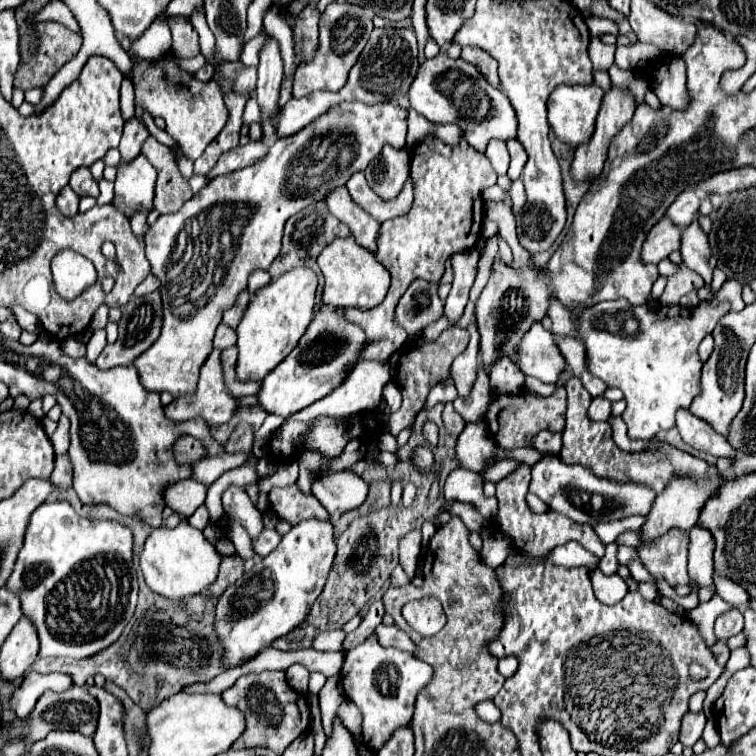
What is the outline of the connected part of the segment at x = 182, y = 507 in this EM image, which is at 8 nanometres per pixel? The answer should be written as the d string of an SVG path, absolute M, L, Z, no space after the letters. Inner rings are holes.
M184 479L174 485L170 485L164 493L166 505L172 509L178 509L184 515L190 515L200 507L206 499L206 485L194 481L194 479Z

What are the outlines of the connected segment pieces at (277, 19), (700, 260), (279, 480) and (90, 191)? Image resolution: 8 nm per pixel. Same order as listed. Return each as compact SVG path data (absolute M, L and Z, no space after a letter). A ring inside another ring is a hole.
M278 5L270 7L270 11L266 11L266 15L264 15L264 29L266 29L266 31L278 41L278 45L280 45L280 53L282 53L282 61L284 62L284 77L292 77L296 71L292 29L290 29L288 23L284 21Z
M690 223L690 227L686 227L682 231L682 245L680 245L680 253L682 253L682 263L696 271L698 275L704 277L706 285L710 285L712 281L712 267L710 267L710 245L708 245L708 235L702 231L702 227L696 223Z
M286 461L280 465L280 469L265 479L259 487L263 493L268 493L273 486L285 487L294 485L298 479L298 463L296 461Z
M78 167L72 177L70 177L70 187L80 195L92 195L92 197L98 197L98 183L94 181L92 173L88 167Z

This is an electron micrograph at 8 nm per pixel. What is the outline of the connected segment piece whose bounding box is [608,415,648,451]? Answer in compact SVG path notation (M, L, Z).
M611 415L608 422L612 427L614 443L622 451L642 451L642 449L646 449L648 441L632 441L632 439L628 439L628 435L626 435L626 423L621 416Z

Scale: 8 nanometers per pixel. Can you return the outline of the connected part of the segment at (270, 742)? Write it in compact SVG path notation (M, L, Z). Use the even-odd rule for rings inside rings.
M262 671L262 673L242 675L230 689L222 693L222 699L226 705L232 705L244 711L244 719L246 719L246 731L230 747L234 751L244 747L268 747L274 753L282 755L282 751L296 737L300 737L310 725L308 701L298 691L288 687L284 671Z

